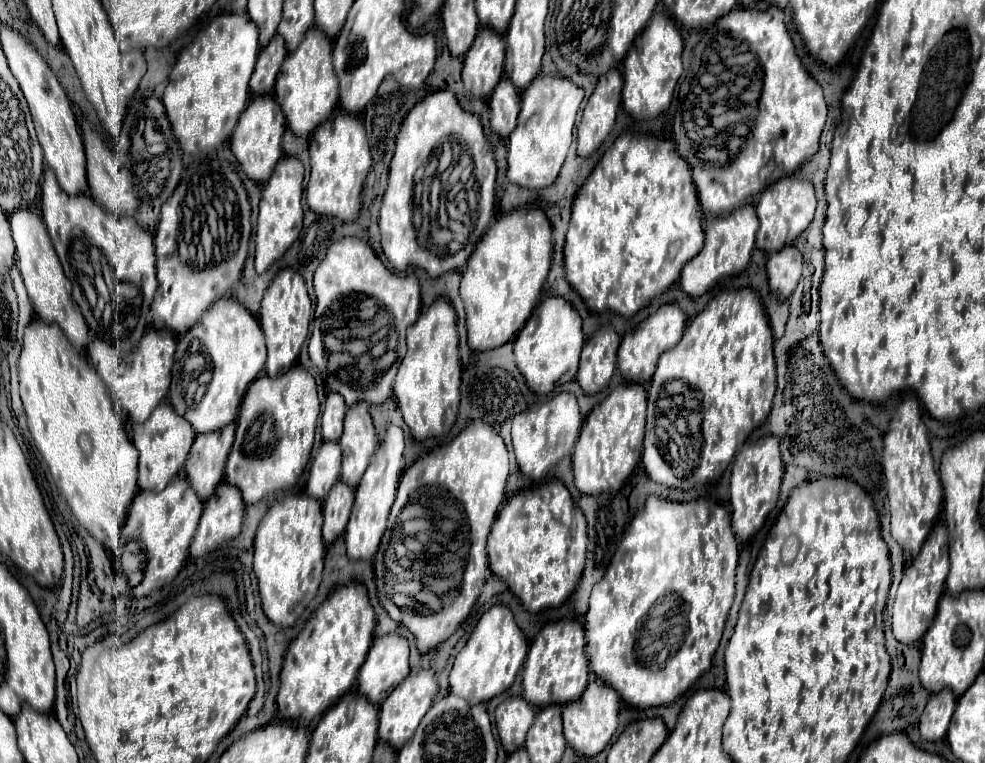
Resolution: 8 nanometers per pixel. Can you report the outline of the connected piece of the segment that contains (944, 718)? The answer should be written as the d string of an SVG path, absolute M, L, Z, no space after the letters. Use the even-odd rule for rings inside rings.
M941 690L929 698L919 720L919 730L925 740L945 738L945 730L955 710L955 702L957 702L957 696L951 690Z

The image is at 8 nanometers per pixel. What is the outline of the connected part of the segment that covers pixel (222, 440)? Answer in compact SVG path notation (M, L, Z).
M227 424L221 430L195 436L185 462L185 474L201 500L209 498L225 476L225 458L229 454L229 446L233 444L233 434L235 424Z

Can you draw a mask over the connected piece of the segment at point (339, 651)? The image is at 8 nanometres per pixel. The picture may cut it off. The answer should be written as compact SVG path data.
M349 582L335 588L287 648L279 674L279 716L285 720L313 720L333 706L333 702L337 702L353 686L357 672L367 658L373 640L373 628L375 612L369 604L365 586L359 582Z

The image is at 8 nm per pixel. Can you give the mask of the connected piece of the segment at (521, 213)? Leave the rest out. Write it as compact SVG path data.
M537 206L517 208L501 214L477 242L461 278L461 300L467 314L471 350L497 348L525 326L541 296L543 280L551 266L553 226Z

